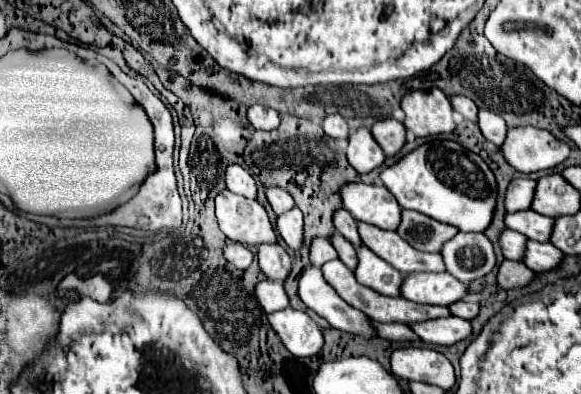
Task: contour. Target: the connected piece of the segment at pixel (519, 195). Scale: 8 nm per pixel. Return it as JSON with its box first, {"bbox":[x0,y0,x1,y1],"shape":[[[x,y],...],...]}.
{"bbox":[504,178,536,212],"shape":[[[530,178],[512,180],[506,192],[506,200],[504,200],[506,210],[508,212],[528,210],[534,200],[534,188],[536,188],[536,180],[530,180]]]}

